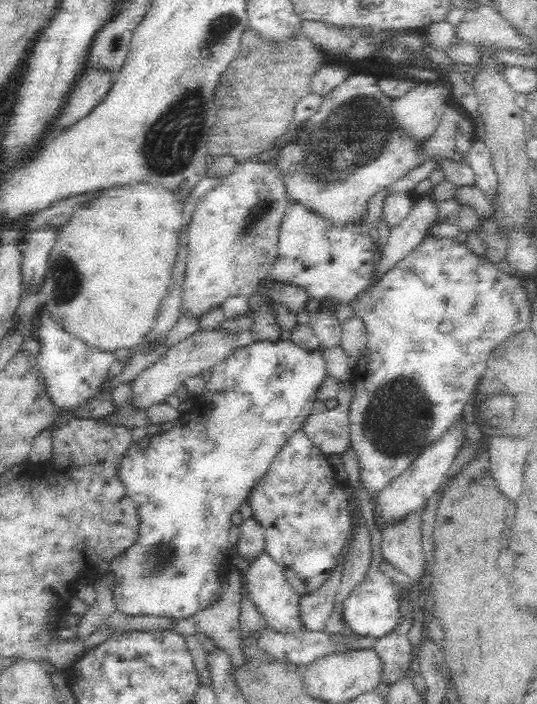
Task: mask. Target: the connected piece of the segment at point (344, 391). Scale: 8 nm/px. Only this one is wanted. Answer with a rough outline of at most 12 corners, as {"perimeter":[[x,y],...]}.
{"perimeter":[[352,378],[338,382],[338,406],[302,424],[324,454],[352,449]]}

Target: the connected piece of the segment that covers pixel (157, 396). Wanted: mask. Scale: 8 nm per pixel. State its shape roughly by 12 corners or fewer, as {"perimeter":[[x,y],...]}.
{"perimeter":[[196,331],[130,383],[128,407],[165,402],[211,370],[236,335]]}

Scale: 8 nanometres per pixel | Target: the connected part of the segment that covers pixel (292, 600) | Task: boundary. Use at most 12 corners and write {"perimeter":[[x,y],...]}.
{"perimeter":[[265,552],[249,564],[248,597],[280,634],[305,629],[301,597]]}

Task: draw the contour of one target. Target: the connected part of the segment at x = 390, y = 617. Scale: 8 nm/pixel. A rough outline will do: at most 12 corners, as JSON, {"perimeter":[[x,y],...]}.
{"perimeter":[[371,564],[344,603],[357,636],[406,621],[395,582]]}

